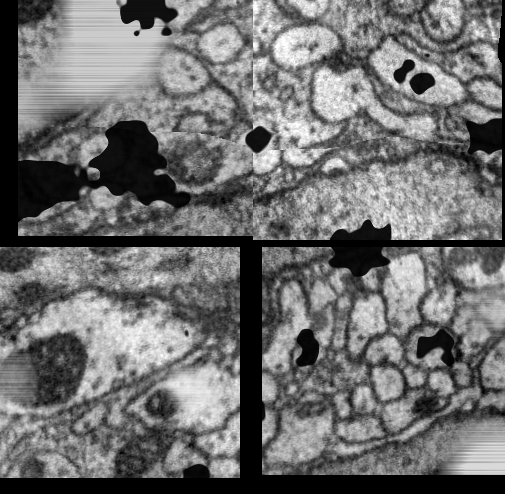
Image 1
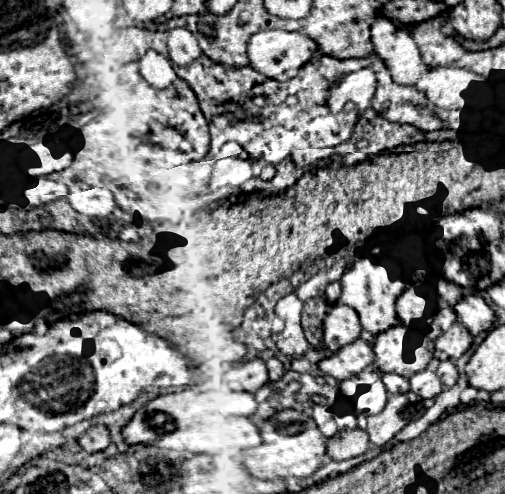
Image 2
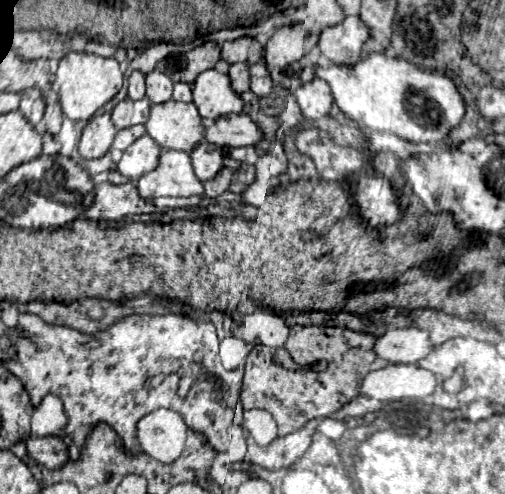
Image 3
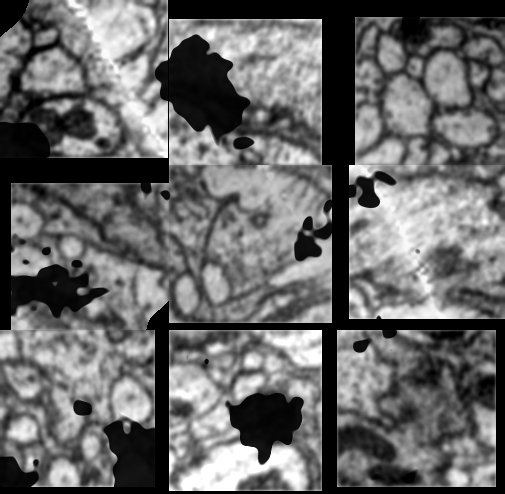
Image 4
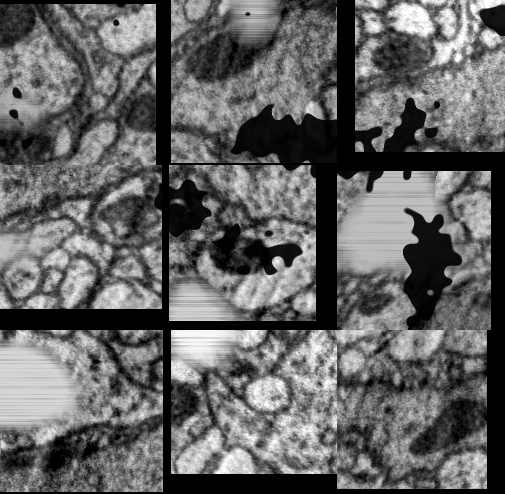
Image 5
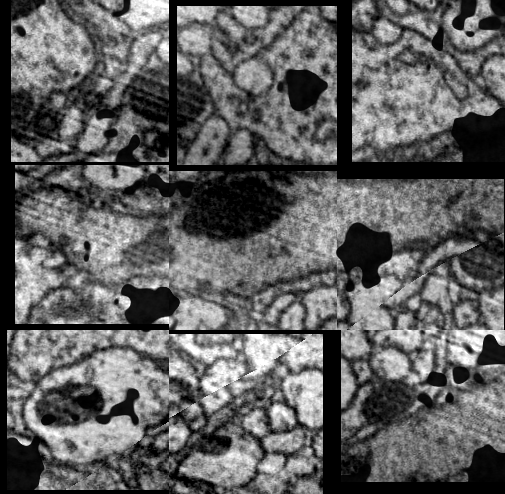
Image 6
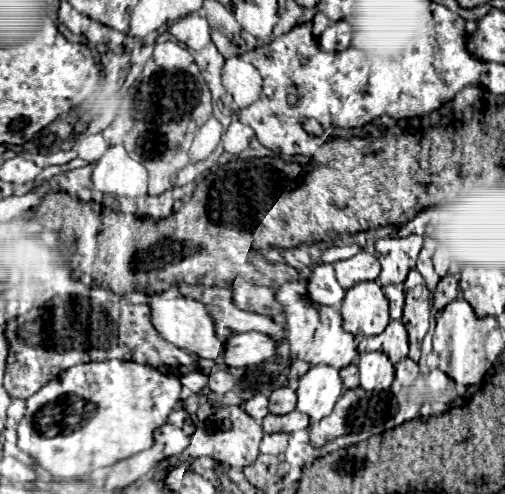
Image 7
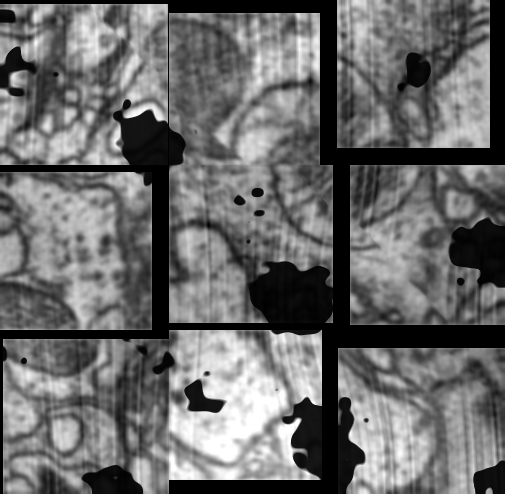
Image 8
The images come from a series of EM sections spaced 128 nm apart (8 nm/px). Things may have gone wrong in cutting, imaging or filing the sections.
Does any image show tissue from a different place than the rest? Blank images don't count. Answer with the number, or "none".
8

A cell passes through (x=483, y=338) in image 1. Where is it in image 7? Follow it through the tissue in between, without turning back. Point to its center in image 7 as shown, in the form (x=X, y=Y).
(x=395, y=340)

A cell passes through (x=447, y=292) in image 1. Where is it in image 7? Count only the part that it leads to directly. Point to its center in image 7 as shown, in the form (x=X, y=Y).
(x=367, y=309)

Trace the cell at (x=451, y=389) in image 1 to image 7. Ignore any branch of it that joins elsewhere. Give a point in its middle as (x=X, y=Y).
(x=376, y=372)

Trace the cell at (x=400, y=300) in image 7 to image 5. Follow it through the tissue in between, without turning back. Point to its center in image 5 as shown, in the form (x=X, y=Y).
(x=53, y=278)

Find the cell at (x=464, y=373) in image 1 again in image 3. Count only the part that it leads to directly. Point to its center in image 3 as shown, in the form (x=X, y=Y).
(x=136, y=79)

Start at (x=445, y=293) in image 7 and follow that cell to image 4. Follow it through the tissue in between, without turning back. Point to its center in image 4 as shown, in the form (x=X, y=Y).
(x=97, y=75)

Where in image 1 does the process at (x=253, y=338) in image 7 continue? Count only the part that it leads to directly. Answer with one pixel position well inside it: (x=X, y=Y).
(x=389, y=350)

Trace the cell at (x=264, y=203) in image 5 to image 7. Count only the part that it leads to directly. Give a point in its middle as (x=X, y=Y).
(x=70, y=331)

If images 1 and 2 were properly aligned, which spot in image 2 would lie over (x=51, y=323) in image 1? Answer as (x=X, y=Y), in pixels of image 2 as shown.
(x=67, y=344)

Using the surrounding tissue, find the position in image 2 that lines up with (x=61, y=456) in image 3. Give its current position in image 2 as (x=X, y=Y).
(x=376, y=6)

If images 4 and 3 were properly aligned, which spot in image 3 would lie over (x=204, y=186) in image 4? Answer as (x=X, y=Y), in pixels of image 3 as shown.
(x=224, y=370)

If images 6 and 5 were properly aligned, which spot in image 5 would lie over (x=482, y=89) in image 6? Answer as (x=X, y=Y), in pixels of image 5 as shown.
(x=143, y=379)

